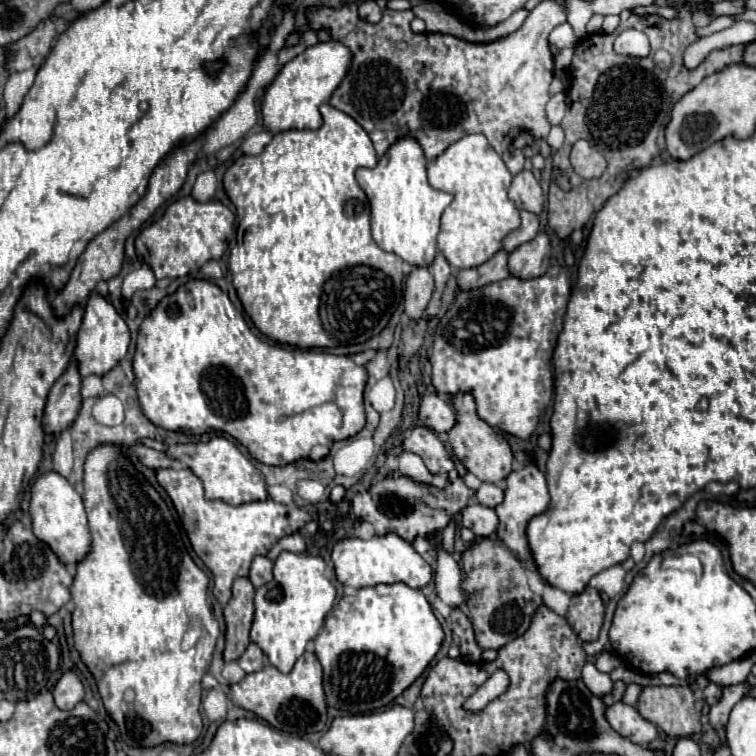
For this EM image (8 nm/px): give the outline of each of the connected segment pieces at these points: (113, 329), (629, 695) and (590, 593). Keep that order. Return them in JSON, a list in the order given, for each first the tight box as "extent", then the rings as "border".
[{"extent":[73,292,131,378],"border":[[[93,292],[89,302],[85,304],[85,316],[77,332],[77,346],[73,352],[73,362],[77,362],[77,368],[81,370],[81,378],[87,378],[93,374],[105,376],[127,354],[129,342],[131,338],[129,338],[129,328],[125,320],[115,312],[115,308],[109,304],[107,298]]]},{"extent":[623,684,643,706],"border":[[[629,684],[627,690],[625,690],[625,696],[623,696],[623,702],[629,704],[629,706],[635,706],[635,704],[637,704],[637,698],[639,698],[639,694],[641,694],[641,690],[643,690],[641,684]]]},{"extent":[567,586,605,642],"border":[[[587,586],[581,594],[575,594],[571,598],[567,620],[569,620],[571,628],[577,630],[577,636],[581,640],[585,640],[585,642],[597,640],[603,618],[605,618],[605,606],[595,588]]]}]

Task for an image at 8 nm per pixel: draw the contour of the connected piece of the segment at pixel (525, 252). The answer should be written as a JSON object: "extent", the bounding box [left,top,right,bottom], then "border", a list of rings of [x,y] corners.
{"extent":[509,234,551,280],"border":[[[537,234],[531,242],[519,246],[515,252],[509,254],[509,272],[515,278],[529,280],[539,278],[549,268],[551,244],[547,234]]]}

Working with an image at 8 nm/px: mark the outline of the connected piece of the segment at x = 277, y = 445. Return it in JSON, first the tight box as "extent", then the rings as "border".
{"extent":[133,280,367,466],"border":[[[189,280],[187,284],[179,286],[179,290],[171,296],[165,296],[157,308],[143,320],[139,338],[137,338],[137,350],[133,358],[133,370],[135,370],[135,384],[139,394],[139,404],[143,408],[143,414],[159,428],[171,430],[171,432],[189,432],[189,434],[203,434],[203,432],[225,432],[233,436],[239,444],[243,444],[249,454],[269,466],[287,466],[291,462],[297,462],[301,458],[307,458],[313,450],[313,446],[323,444],[331,446],[333,442],[351,438],[359,434],[365,426],[365,408],[363,408],[363,390],[367,382],[367,370],[363,366],[357,366],[349,356],[335,356],[321,349],[301,349],[274,344],[266,341],[251,332],[247,326],[244,315],[231,302],[229,296],[213,282],[209,280]]]}

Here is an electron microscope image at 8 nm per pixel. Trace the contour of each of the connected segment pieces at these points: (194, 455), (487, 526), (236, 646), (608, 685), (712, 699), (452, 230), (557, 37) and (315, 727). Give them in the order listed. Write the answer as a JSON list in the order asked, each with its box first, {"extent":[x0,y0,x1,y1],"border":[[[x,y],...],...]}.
[{"extent":[167,436,269,506],"border":[[[215,436],[209,442],[177,444],[177,446],[171,446],[167,452],[177,454],[177,448],[179,448],[179,456],[181,456],[179,464],[191,468],[201,478],[201,482],[205,486],[205,498],[223,500],[233,506],[239,506],[245,502],[259,502],[259,500],[269,498],[265,476],[261,474],[261,470],[257,470],[253,466],[253,462],[247,456],[243,456],[239,452],[239,448],[231,440],[227,440],[223,436]]]},{"extent":[461,504,499,538],"border":[[[473,504],[473,506],[467,506],[463,510],[461,524],[465,528],[473,530],[477,538],[489,538],[497,530],[499,518],[497,518],[493,508],[487,508],[487,506],[481,506],[481,504]]]},{"extent":[223,578,255,662],"border":[[[237,578],[233,582],[233,596],[227,602],[223,614],[227,622],[227,644],[225,644],[225,662],[237,660],[249,646],[249,630],[253,622],[253,596],[255,588],[249,578]]]},{"extent":[583,662,613,696],"border":[[[587,662],[583,666],[583,682],[587,684],[587,688],[595,694],[595,696],[605,696],[607,692],[611,692],[613,682],[609,678],[609,674],[603,674],[595,668],[595,664]]]},{"extent":[701,684,721,706],"border":[[[707,684],[707,686],[701,690],[701,694],[703,694],[703,700],[711,706],[711,704],[715,704],[715,702],[721,698],[721,686],[717,686],[717,684]]]},{"extent":[427,134,521,268],"border":[[[467,134],[451,144],[441,156],[427,164],[429,184],[453,196],[453,202],[441,216],[441,232],[437,238],[441,254],[453,268],[475,268],[493,258],[501,250],[501,240],[513,232],[521,220],[519,210],[507,198],[513,182],[503,158],[489,146],[483,134]]]},{"extent":[549,22,577,50],"border":[[[565,22],[565,24],[557,26],[557,28],[549,34],[549,42],[561,50],[561,48],[575,46],[575,44],[577,44],[577,38],[575,38],[575,34],[573,34],[571,26]]]},{"extent":[229,652,327,736],"border":[[[305,652],[295,662],[289,674],[279,672],[271,664],[267,664],[259,672],[247,674],[241,682],[231,684],[229,698],[235,706],[257,714],[277,730],[283,730],[293,736],[303,736],[303,734],[321,732],[327,724],[327,704],[321,682],[323,682],[323,670],[317,656],[313,652]]]}]

